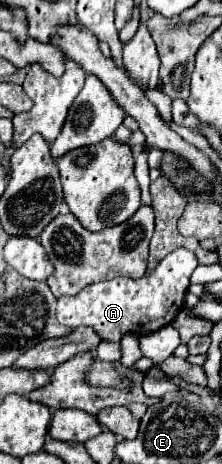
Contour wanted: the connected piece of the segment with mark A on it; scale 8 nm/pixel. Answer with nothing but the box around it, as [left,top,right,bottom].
[56,249,198,341]

